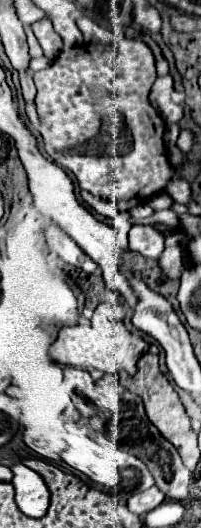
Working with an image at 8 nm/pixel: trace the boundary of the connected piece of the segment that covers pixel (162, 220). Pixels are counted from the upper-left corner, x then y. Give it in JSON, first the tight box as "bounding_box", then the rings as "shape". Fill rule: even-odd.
{"bounding_box":[129,209,179,227],"shape":[[[169,209],[165,211],[155,211],[149,219],[129,219],[131,225],[147,225],[147,227],[155,227],[157,225],[171,225],[171,227],[179,227],[179,221],[177,221],[177,215]]]}

